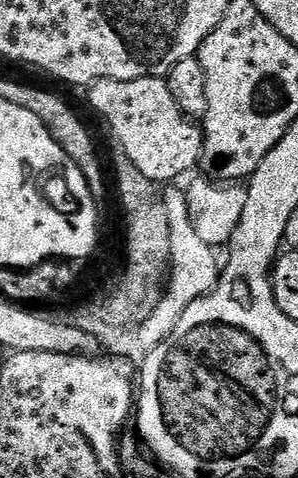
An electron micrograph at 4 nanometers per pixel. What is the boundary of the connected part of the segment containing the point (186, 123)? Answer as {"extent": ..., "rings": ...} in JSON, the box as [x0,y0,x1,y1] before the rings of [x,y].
{"extent":[88,77,203,183],"rings":[[[145,77],[144,79],[128,79],[127,81],[117,81],[116,79],[100,79],[95,81],[93,85],[89,86],[88,93],[90,93],[90,105],[99,113],[100,116],[106,120],[108,128],[114,132],[114,137],[118,140],[117,148],[128,155],[128,159],[132,159],[132,163],[136,163],[136,167],[140,167],[143,175],[148,175],[148,179],[152,179],[155,183],[163,183],[162,181],[170,181],[166,183],[174,183],[177,177],[185,175],[189,169],[197,170],[202,160],[202,135],[203,132],[197,120],[191,119],[183,113],[181,107],[176,103],[176,99],[172,99],[172,91],[169,84],[161,77]]]}

